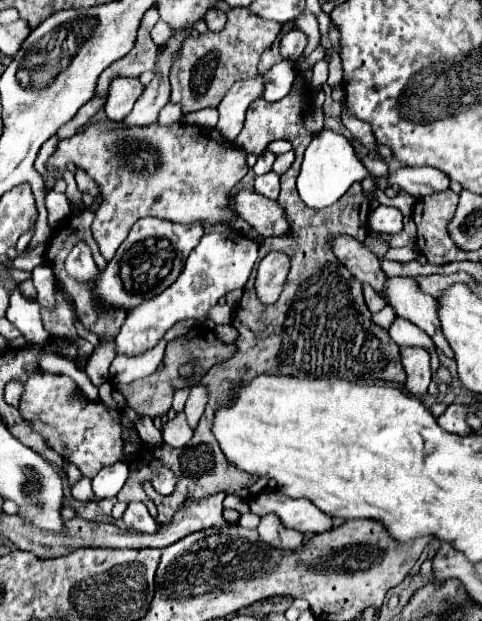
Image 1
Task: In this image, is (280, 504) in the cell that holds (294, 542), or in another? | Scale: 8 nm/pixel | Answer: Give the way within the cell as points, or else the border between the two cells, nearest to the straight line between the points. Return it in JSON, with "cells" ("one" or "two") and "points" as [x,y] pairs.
{"cells":"two","points":[[261,518],[269,514],[277,515],[280,521],[282,521],[283,526],[295,529],[303,534]]}

